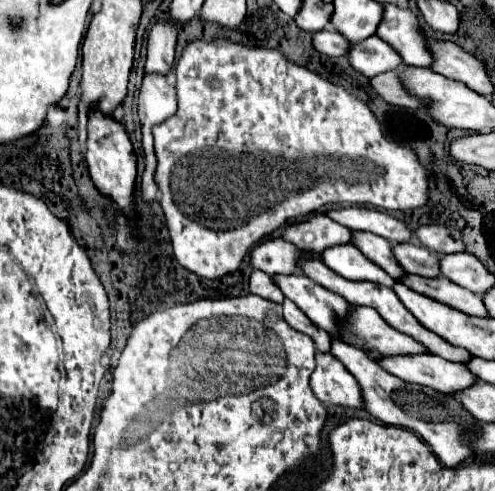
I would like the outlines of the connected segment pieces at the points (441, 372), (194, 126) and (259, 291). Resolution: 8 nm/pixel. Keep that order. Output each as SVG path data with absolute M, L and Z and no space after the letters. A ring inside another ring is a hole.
M435 354L419 356L381 356L379 366L405 382L423 384L443 394L451 394L471 386L477 378L467 370L465 364L447 362Z
M217 38L213 42L195 40L185 48L183 56L179 58L179 62L175 66L175 74L177 74L179 108L177 108L175 116L171 116L169 120L165 120L163 124L153 128L155 154L157 154L157 162L159 162L157 172L155 172L155 180L161 190L161 206L163 206L165 218L167 218L167 228L171 232L171 244L173 244L175 258L183 268L191 270L193 274L213 280L213 278L221 278L223 274L235 272L239 268L243 256L247 254L247 250L253 244L257 244L261 238L269 236L285 222L299 220L301 216L315 212L315 210L325 210L329 204L343 204L345 202L345 204L369 204L369 206L383 208L383 210L411 210L411 208L423 206L427 202L427 172L419 164L413 150L399 146L395 142L389 142L381 134L377 118L361 100L351 96L341 86L335 86L335 84L323 80L321 76L309 72L307 68L303 68L295 62L289 62L279 50L243 46L243 44L223 40L223 38ZM318 158L323 158L321 172L315 169L318 167Z
M253 270L253 274L251 274L251 278L249 278L249 292L251 294L257 294L257 296L261 296L261 298L265 298L265 300L271 300L271 302L283 302L283 294L281 294L281 290L275 286L275 282L273 282L273 278L269 276L269 274L265 274L265 272L261 272L261 270Z

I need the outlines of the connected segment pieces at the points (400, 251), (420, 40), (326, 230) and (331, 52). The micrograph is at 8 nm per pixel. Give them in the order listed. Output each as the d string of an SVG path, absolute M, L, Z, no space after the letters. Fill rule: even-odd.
M395 244L393 256L407 274L419 274L425 278L439 276L439 256L419 244Z
M383 4L383 20L375 32L385 40L409 66L431 66L431 54L425 38L419 36L419 22L411 10L403 10L395 4Z
M315 214L309 220L287 224L283 228L283 240L305 252L323 252L329 246L349 244L351 230L333 222L325 214Z
M323 30L323 32L313 32L313 48L319 54L325 56L343 56L349 50L349 42L343 40L343 36L339 36L339 32L335 30Z

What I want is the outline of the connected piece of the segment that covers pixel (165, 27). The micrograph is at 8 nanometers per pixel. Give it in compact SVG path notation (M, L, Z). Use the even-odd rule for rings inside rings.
M171 22L155 24L147 42L145 74L167 74L175 62L177 28Z

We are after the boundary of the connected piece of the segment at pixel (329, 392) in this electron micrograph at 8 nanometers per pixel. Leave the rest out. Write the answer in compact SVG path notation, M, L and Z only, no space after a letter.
M329 352L315 354L317 366L311 374L311 388L321 402L361 408L361 390L347 368Z

